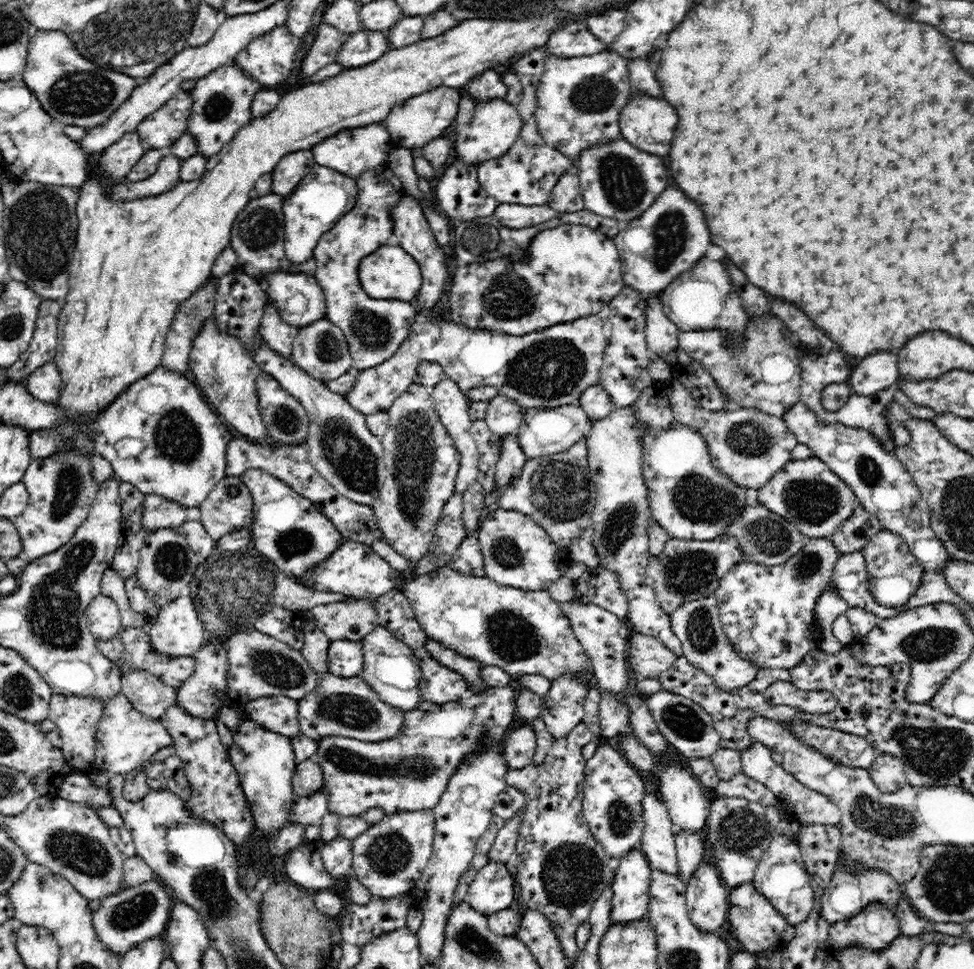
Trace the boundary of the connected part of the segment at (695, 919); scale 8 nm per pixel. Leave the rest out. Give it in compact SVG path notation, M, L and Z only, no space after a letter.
M700 863L685 884L690 921L705 934L716 934L728 917L731 905L729 890L716 873L715 865Z

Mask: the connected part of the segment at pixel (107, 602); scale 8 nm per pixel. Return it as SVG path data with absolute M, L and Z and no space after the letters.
M103 593L90 602L86 616L90 630L97 641L110 640L120 632L122 620L119 606Z

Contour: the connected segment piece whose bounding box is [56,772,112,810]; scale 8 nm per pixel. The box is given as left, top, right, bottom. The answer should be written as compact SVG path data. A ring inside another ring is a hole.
M73 772L67 780L64 780L64 784L60 786L56 796L64 800L88 805L92 809L96 808L96 810L112 807L110 791L106 786L98 788L89 780L88 776L78 775L76 772Z

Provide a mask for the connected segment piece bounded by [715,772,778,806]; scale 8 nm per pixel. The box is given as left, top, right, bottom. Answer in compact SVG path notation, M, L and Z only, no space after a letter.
M742 772L731 780L720 781L715 787L715 791L718 797L744 798L750 802L756 802L758 805L762 804L762 806L778 804L774 802L777 799L772 796L772 791L766 785L746 777Z

